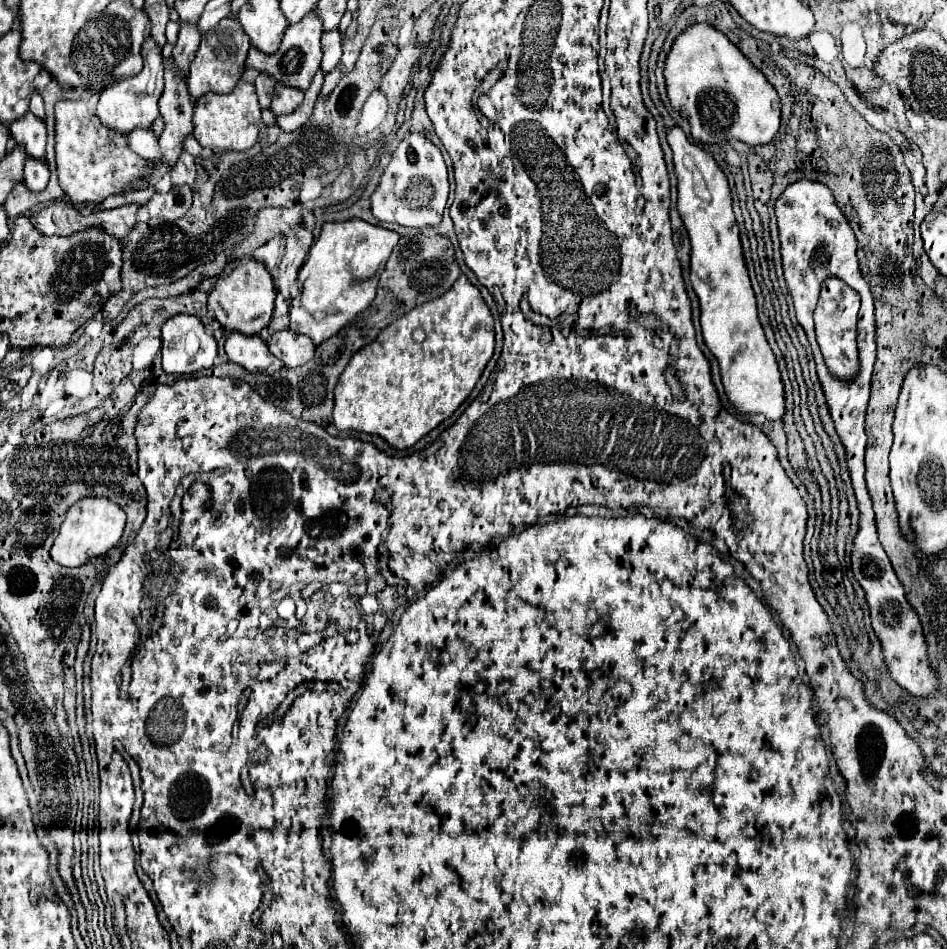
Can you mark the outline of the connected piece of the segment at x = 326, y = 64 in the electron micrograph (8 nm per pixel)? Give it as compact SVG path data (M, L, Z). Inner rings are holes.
M339 28L325 32L321 38L321 50L323 50L323 58L321 58L321 72L323 76L331 74L341 58L341 44L343 44L343 36L339 32Z

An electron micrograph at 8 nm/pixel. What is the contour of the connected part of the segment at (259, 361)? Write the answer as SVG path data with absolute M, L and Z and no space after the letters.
M237 332L231 334L225 342L227 358L239 366L243 366L247 372L279 372L285 364L281 364L279 358L271 356L267 344L257 336L239 336Z

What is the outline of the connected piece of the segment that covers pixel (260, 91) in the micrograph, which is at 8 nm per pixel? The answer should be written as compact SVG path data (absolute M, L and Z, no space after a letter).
M259 74L259 78L255 80L255 88L257 88L257 98L259 98L261 110L269 110L271 108L273 86L275 86L275 80L271 80L271 76Z

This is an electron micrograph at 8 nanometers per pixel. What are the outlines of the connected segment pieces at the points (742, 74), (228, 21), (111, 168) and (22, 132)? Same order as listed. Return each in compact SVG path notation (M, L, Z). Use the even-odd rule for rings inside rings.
M709 24L687 28L665 62L665 80L671 106L689 120L691 134L701 144L745 142L751 148L771 144L779 132L781 100L767 78L745 54Z
M229 16L229 18L223 18L217 28L201 38L201 46L195 54L195 60L191 64L191 74L189 74L189 94L197 100L209 92L215 92L215 94L227 94L231 92L231 88L235 88L235 84L239 82L243 70L245 70L245 60L247 60L247 52L251 48L251 42L249 38L245 36L245 30L241 28L241 24Z
M97 94L89 102L61 100L55 104L55 152L59 186L75 206L99 204L105 198L119 194L147 170L147 162L127 148L127 136L103 128L95 116L95 104Z
M31 112L23 116L23 120L15 120L11 124L11 136L17 144L23 144L27 148L27 154L31 158L43 158L45 156L45 142L47 142L47 130L45 122Z

